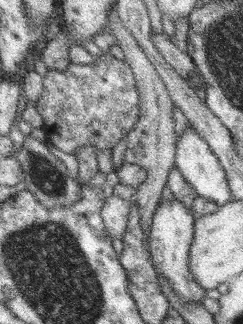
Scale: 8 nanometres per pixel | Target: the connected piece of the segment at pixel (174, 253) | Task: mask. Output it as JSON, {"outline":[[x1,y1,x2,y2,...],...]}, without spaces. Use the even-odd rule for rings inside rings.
{"outline":[[161,200,153,211,150,233,148,234,148,254,157,270,172,287,176,296,188,304,200,304,205,297,203,290,192,280,187,271,187,250,193,238,192,228,195,216,180,202]]}

